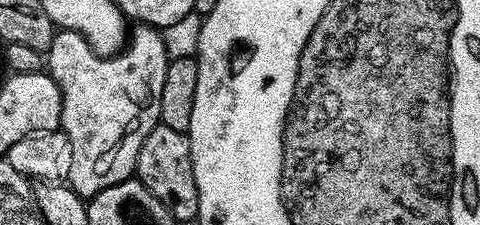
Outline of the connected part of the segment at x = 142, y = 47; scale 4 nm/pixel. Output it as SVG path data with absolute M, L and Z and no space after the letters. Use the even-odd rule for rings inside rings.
M135 26L125 47L116 55L97 55L88 41L75 31L59 30L55 34L44 63L62 94L60 131L70 143L72 167L68 185L89 201L93 195L122 183L135 174L140 145L160 123L160 92L164 89L164 73L168 73L171 52L166 52L166 39L157 27Z

